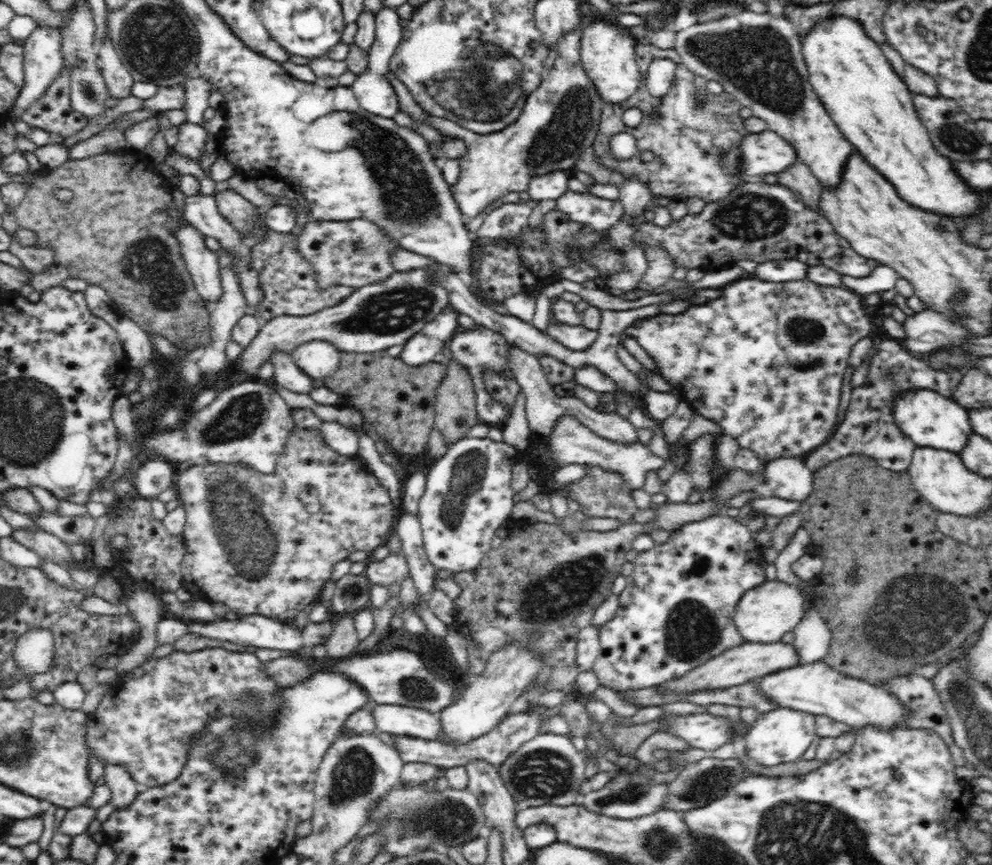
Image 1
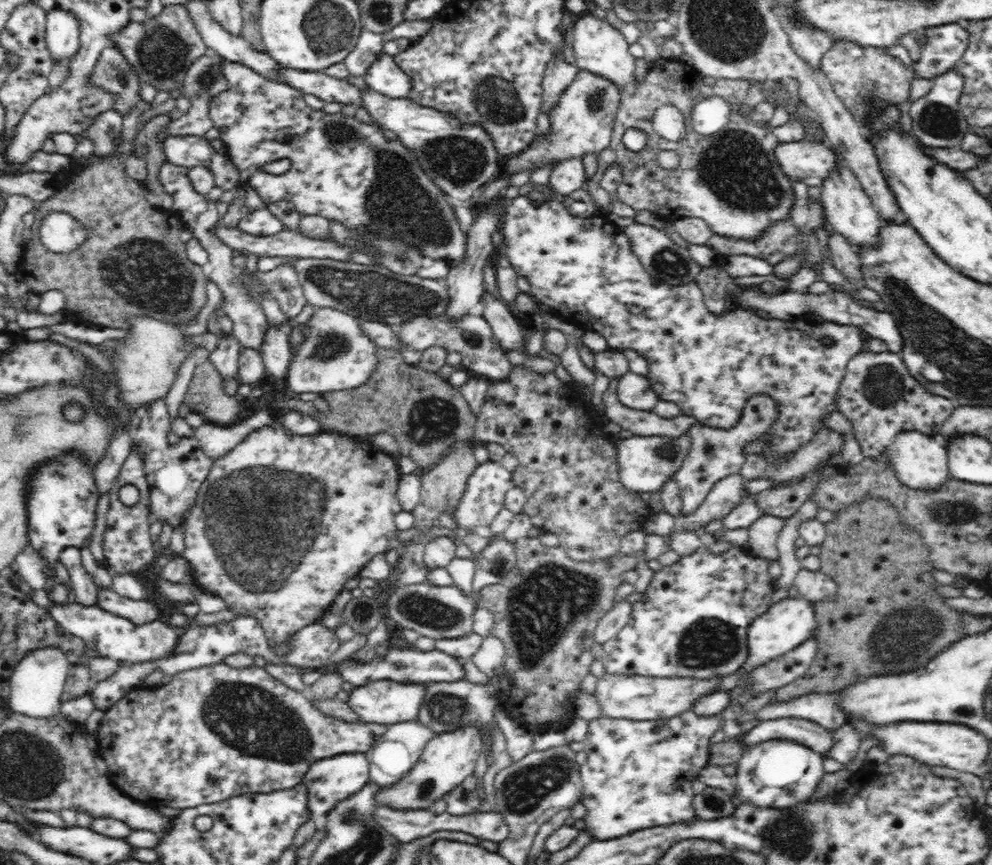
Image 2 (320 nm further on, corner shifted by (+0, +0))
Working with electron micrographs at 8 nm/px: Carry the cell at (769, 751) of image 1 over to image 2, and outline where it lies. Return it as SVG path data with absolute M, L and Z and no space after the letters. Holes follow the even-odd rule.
M784 739L768 740L747 748L737 763L735 792L743 804L767 808L790 808L813 800L825 772L823 757L812 749Z

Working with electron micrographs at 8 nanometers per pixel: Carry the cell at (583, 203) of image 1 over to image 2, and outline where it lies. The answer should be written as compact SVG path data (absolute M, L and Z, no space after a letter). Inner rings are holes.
M519 196L512 200L507 200L506 204L507 218L503 222L503 240L505 241L505 255L508 257L508 261L515 268L517 276L524 276L530 283L530 290L528 294L532 296L538 304L547 309L547 311L553 316L558 317L561 320L570 322L575 326L581 326L584 329L597 332L601 334L610 350L635 350L638 354L641 354L648 363L648 379L650 386L654 389L654 392L660 399L666 402L674 402L681 410L682 414L691 416L700 421L700 424L707 427L727 429L734 426L741 417L743 406L745 402L752 396L760 393L770 395L782 409L782 412L778 414L778 420L776 420L766 432L762 439L769 438L769 447L766 448L765 456L760 454L769 464L778 462L780 458L784 458L784 454L790 452L794 453L803 444L812 440L816 431L823 426L823 420L826 415L829 415L835 410L835 396L840 386L840 381L844 378L848 362L852 360L859 352L862 352L862 332L860 327L848 326L846 324L834 324L833 322L825 322L816 325L809 319L807 322L802 320L801 322L785 322L784 320L778 320L777 318L764 319L756 315L753 310L737 307L736 309L724 312L721 315L713 315L706 309L704 305L704 297L702 290L698 287L696 281L687 282L680 286L668 285L661 280L654 278L648 274L648 271L642 267L638 257L632 250L629 238L623 233L622 229L616 227L605 216L594 215L587 218L577 217L572 215L566 209L563 203L551 199L549 201L543 201L537 196ZM829 336L832 338L833 343L831 345L824 345L824 338Z

